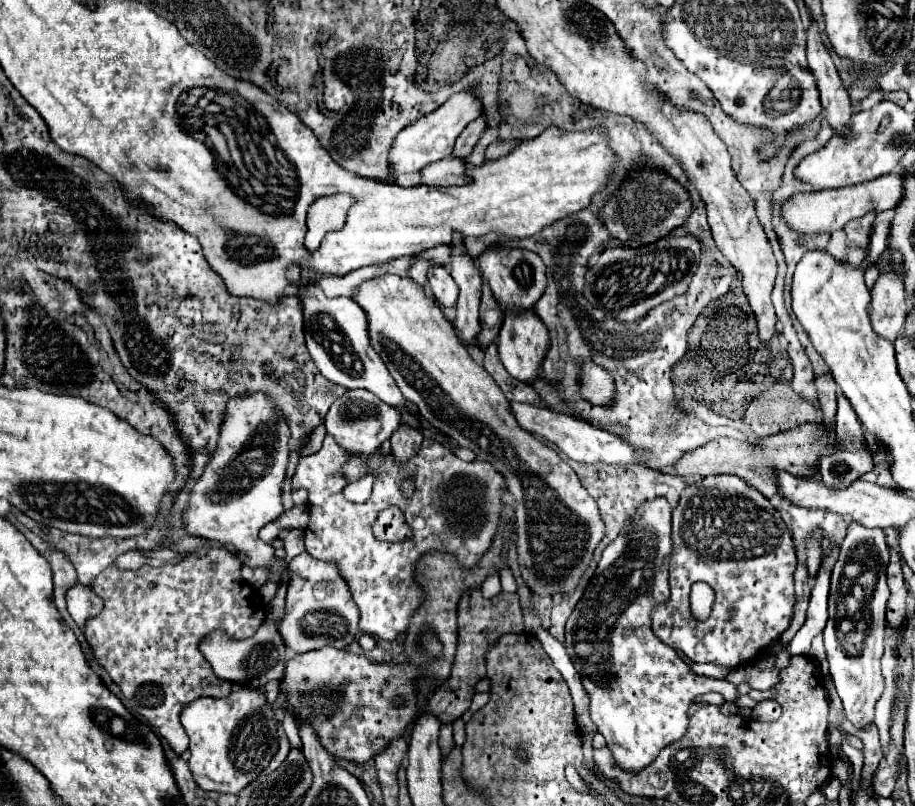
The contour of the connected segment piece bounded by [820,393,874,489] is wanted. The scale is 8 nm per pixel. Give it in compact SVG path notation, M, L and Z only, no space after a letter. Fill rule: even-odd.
M840 393L838 397L838 413L836 413L836 433L838 433L838 441L840 441L840 449L830 455L830 457L824 457L822 463L820 463L820 469L822 469L822 481L826 481L828 487L836 487L836 489L842 489L844 485L856 481L862 473L868 473L872 471L874 463L872 463L872 455L870 451L866 449L866 433L854 413L854 409L850 407L848 399Z

